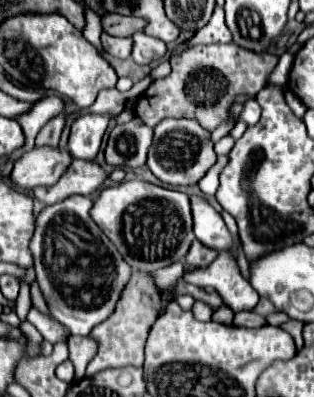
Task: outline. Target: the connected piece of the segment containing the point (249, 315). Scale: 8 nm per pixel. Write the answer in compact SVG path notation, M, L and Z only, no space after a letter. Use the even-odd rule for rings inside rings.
M254 311L236 313L233 320L233 325L238 327L256 328L266 324L266 319Z

